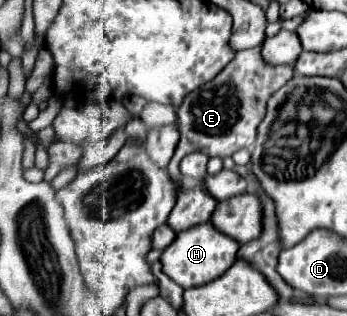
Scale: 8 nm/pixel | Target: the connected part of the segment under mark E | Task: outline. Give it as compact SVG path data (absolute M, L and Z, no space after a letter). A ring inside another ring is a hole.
M261 45L257 49L245 49L209 83L201 89L189 93L181 107L177 109L177 123L181 139L173 153L173 159L167 166L167 172L174 183L182 185L182 176L177 172L179 161L195 151L201 151L209 157L231 157L239 149L253 147L257 125L265 115L265 103L273 91L285 85L293 77L291 65L269 65L261 57Z

